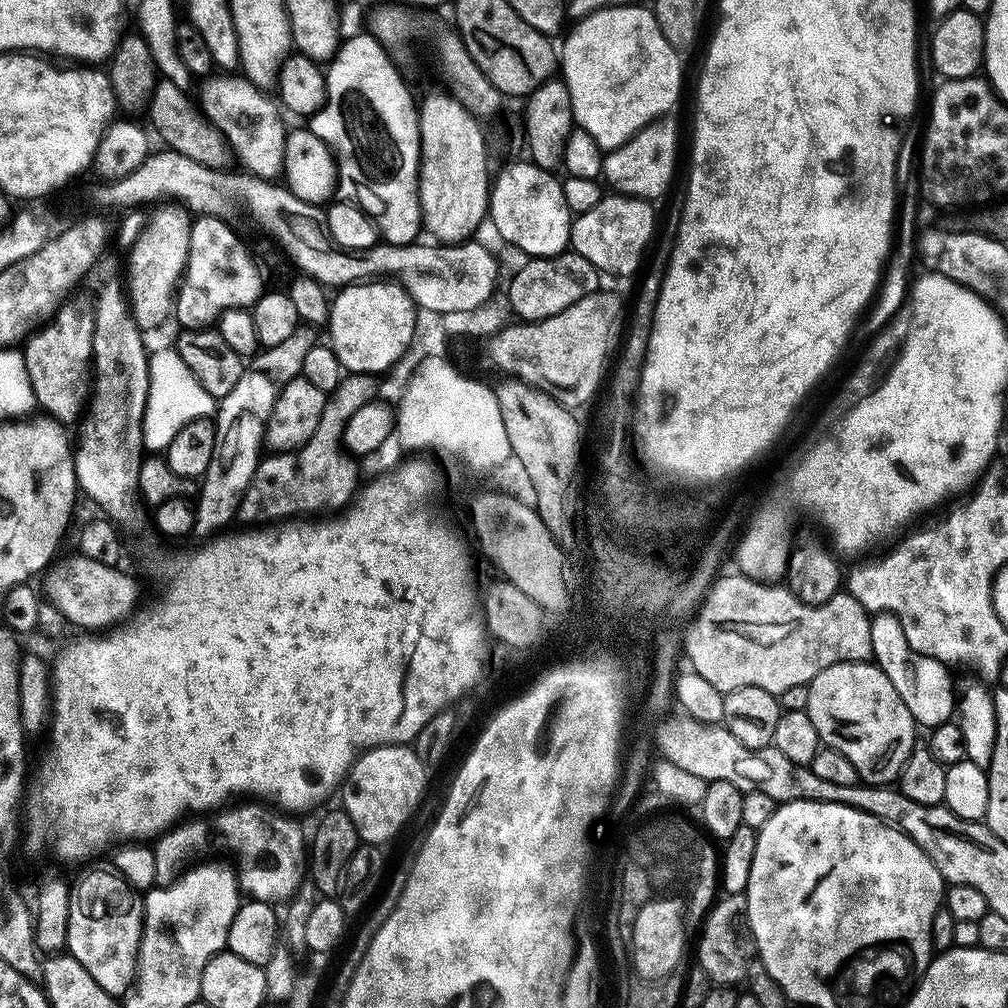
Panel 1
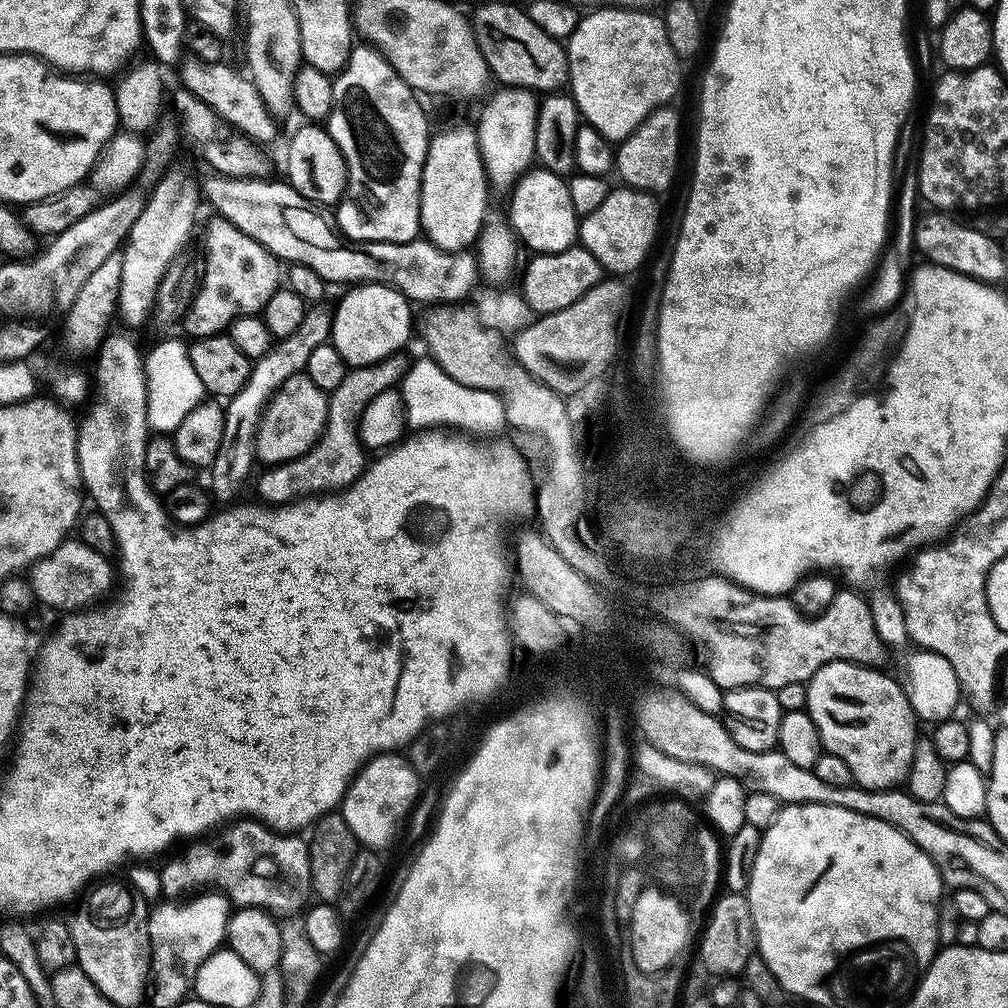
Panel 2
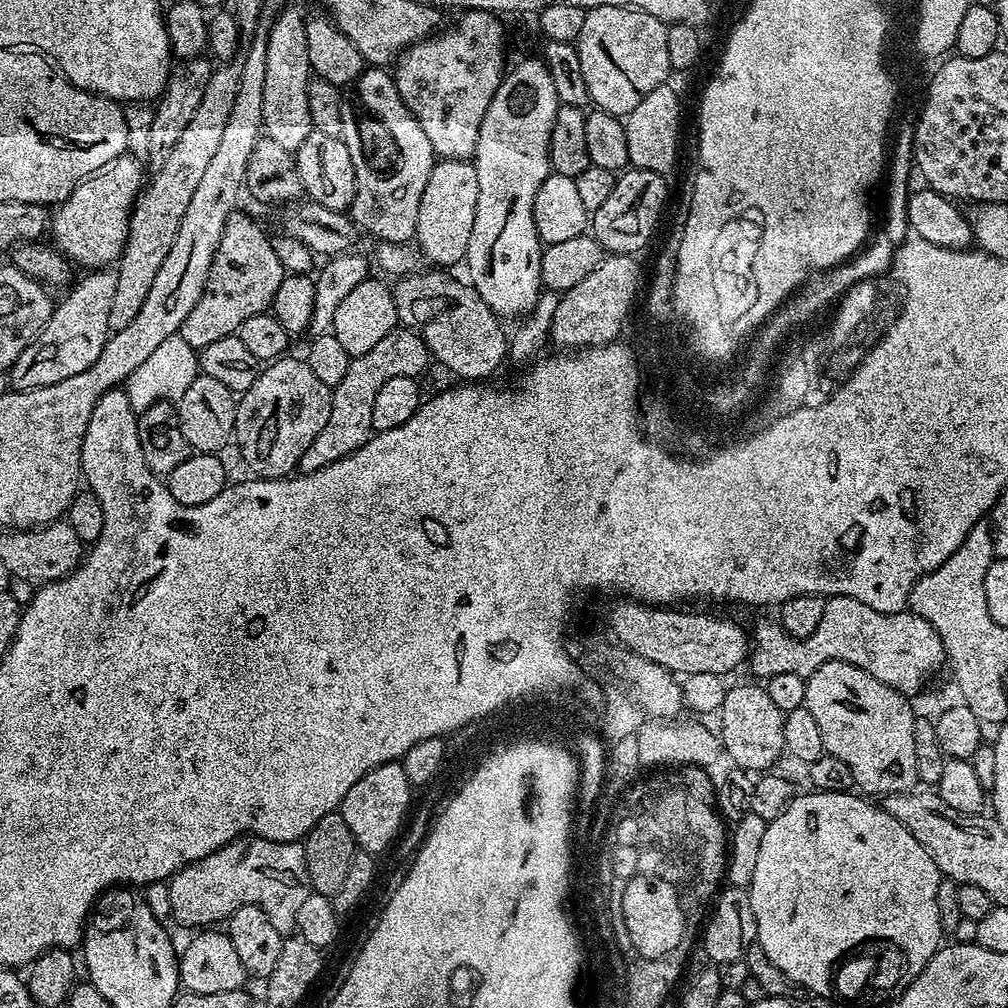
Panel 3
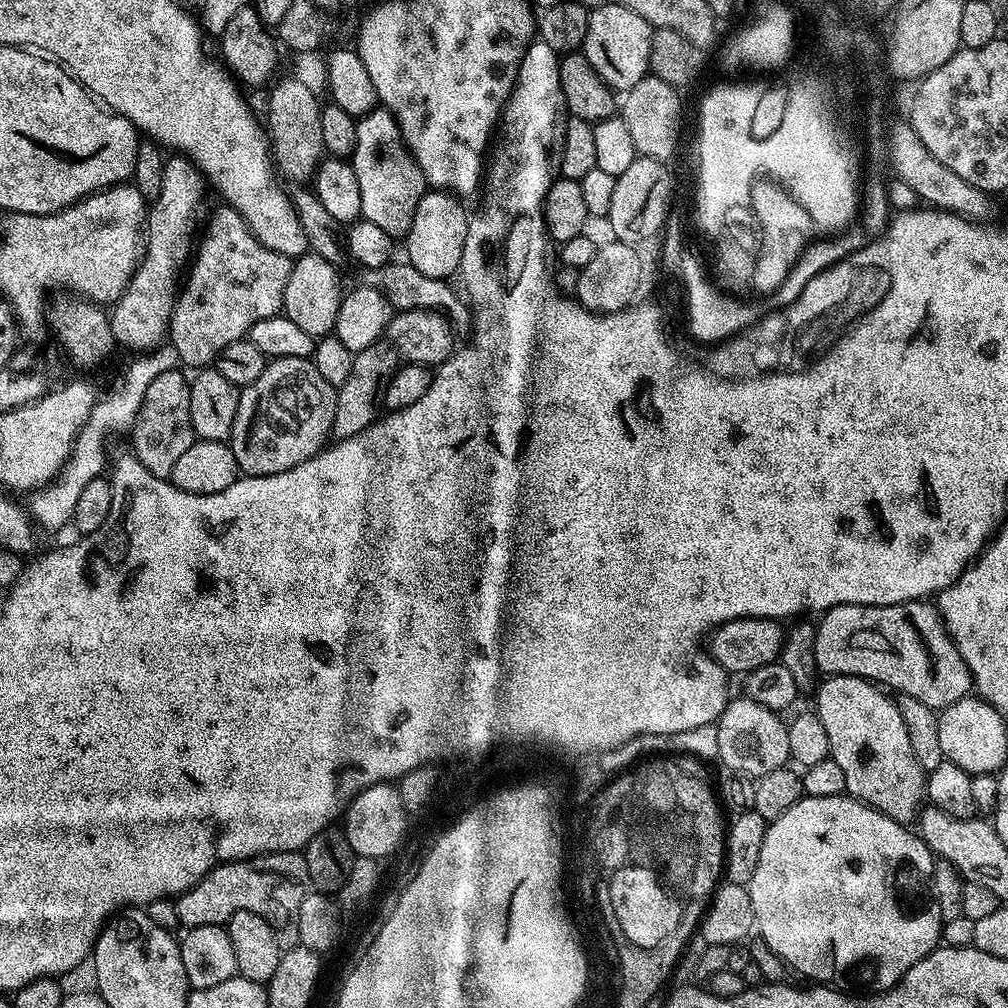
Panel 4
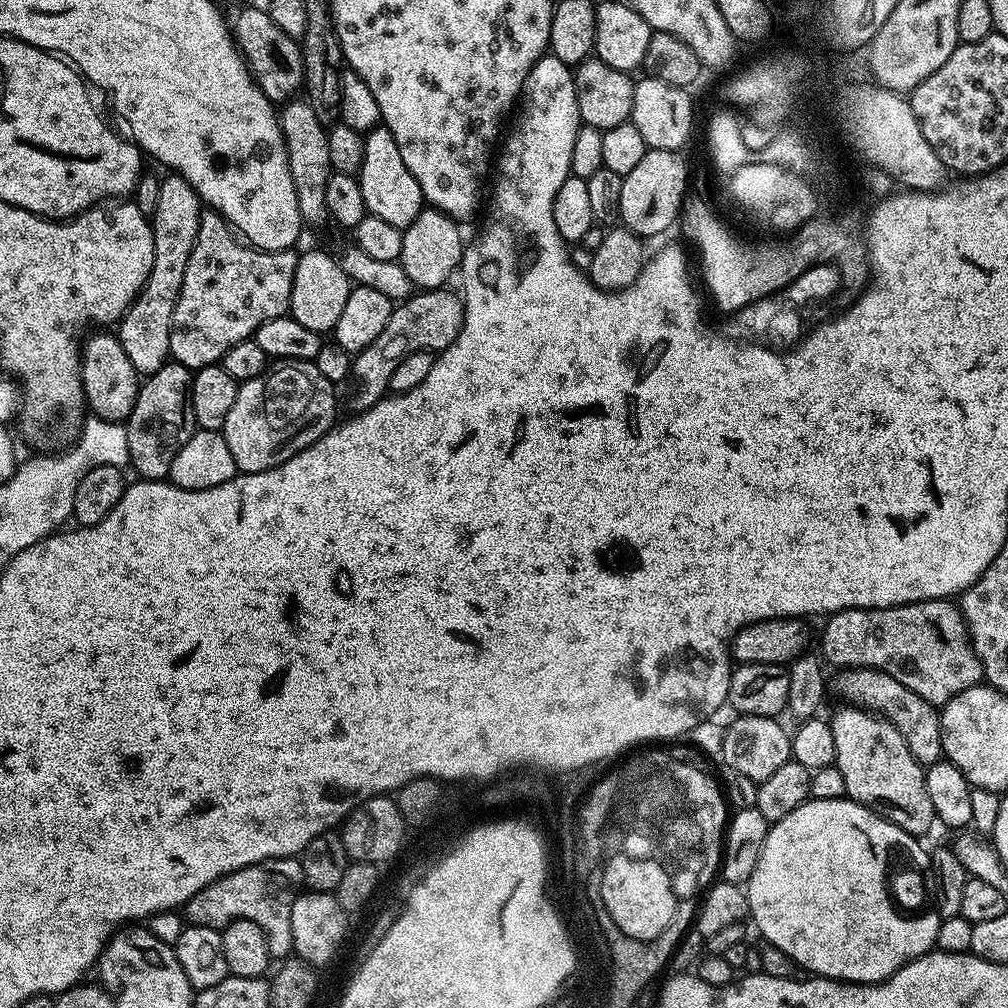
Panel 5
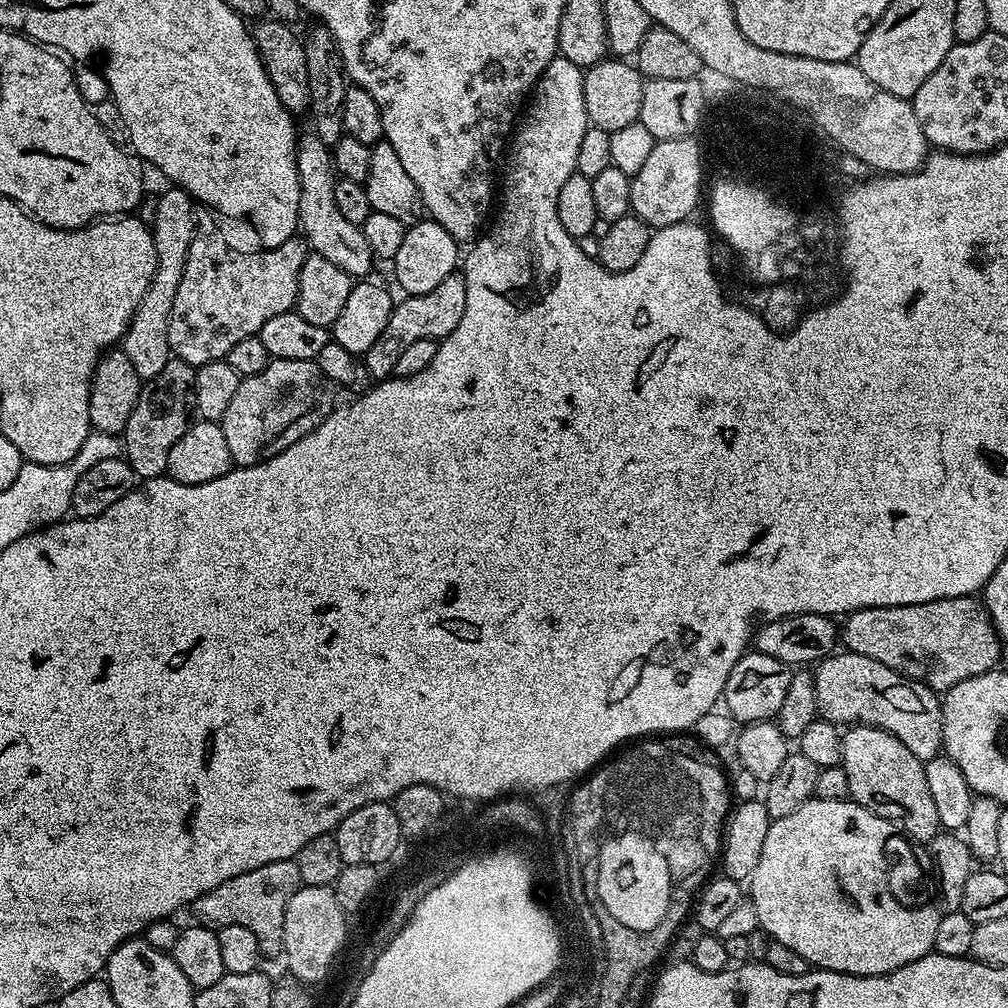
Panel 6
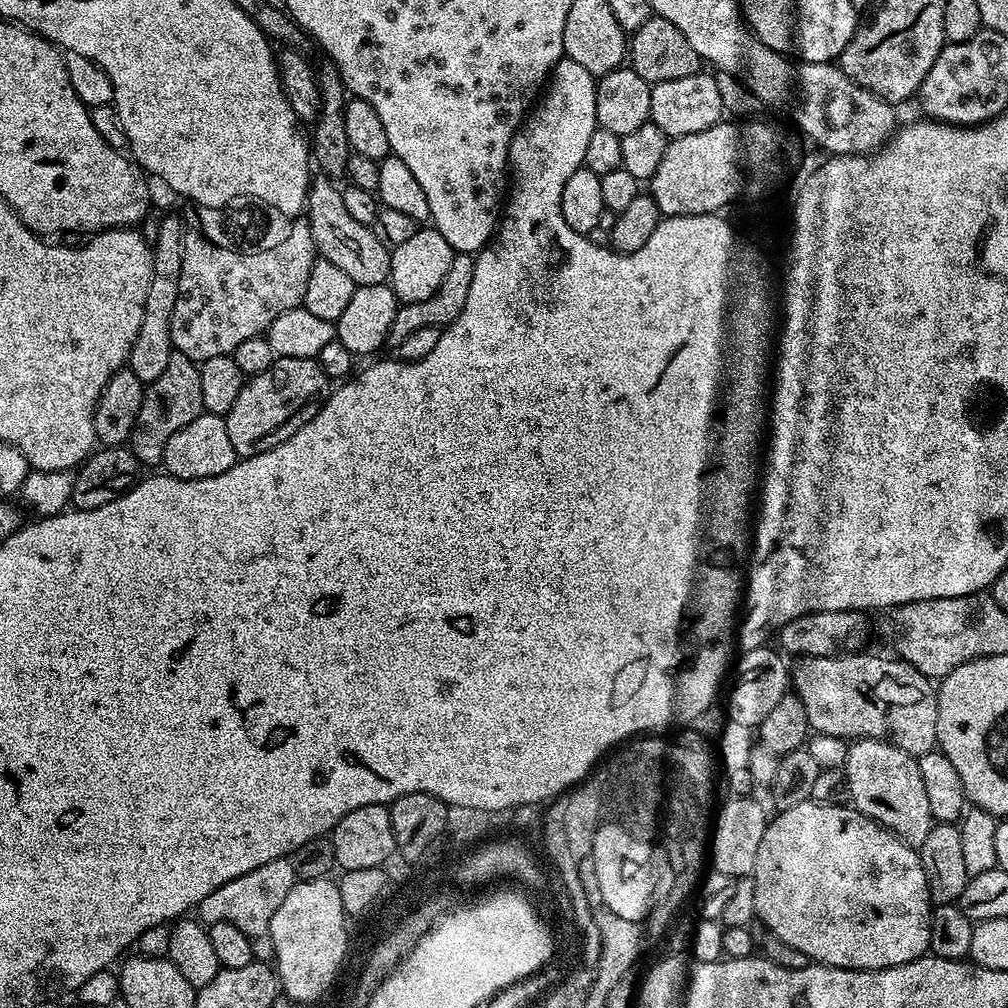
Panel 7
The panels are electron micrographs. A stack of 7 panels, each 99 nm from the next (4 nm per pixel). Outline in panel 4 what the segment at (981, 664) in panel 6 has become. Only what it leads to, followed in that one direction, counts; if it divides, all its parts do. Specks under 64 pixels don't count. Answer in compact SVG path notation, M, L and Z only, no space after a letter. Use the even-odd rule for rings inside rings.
M921 598L918 600L907 600L901 604L839 604L827 609L819 617L816 624L817 669L828 676L861 676L864 680L870 680L873 684L883 686L885 689L893 690L892 688L897 688L897 693L909 696L910 698L918 698L918 702L922 702L934 710L943 710L950 707L954 702L965 699L973 691L972 675L962 658L962 654L958 654L958 646L952 641L950 634L946 630L944 619L940 617L939 607L935 603L928 603L932 602Z

